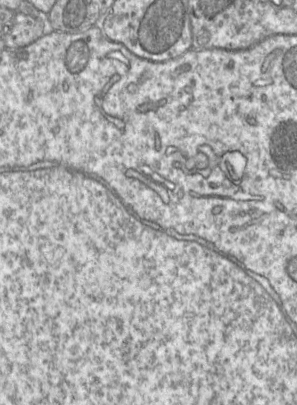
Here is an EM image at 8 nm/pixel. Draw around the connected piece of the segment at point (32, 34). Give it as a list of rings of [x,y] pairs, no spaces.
[[[15,12],[13,24],[9,31],[2,37],[7,48],[20,48],[27,46],[45,34],[46,25],[21,12]]]

